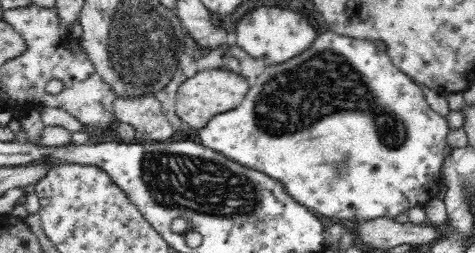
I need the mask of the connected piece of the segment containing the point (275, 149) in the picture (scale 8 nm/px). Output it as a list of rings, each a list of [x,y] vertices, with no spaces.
[[[322,31],[322,34],[316,35],[310,49],[302,51],[300,55],[280,65],[267,66],[260,75],[256,76],[255,83],[249,87],[242,103],[230,111],[214,115],[202,129],[198,129],[198,139],[204,147],[210,147],[244,167],[256,169],[278,180],[296,202],[306,206],[310,211],[318,211],[325,217],[354,221],[354,219],[370,220],[380,217],[393,219],[400,213],[406,213],[412,207],[424,206],[430,199],[436,197],[442,186],[441,168],[446,161],[444,149],[446,139],[448,139],[448,127],[446,118],[429,107],[421,86],[396,67],[385,50],[378,48],[370,40],[350,38],[332,31],[328,33]]]

